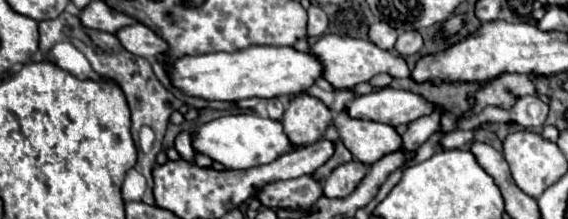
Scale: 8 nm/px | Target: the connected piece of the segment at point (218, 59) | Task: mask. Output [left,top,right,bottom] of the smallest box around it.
[168,46,324,100]

